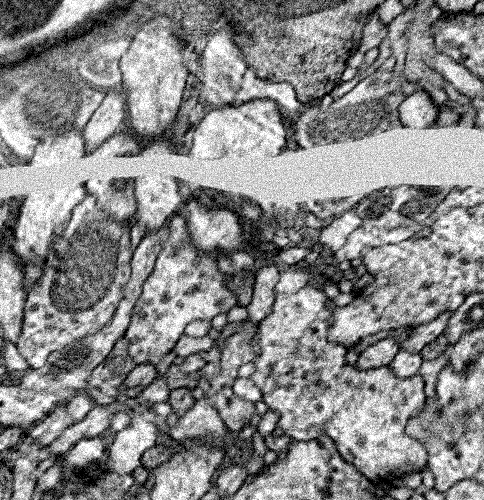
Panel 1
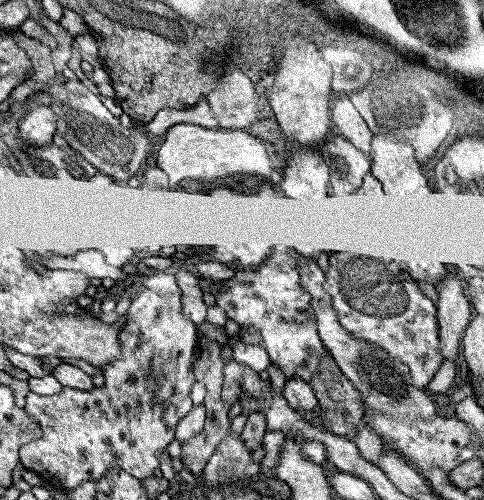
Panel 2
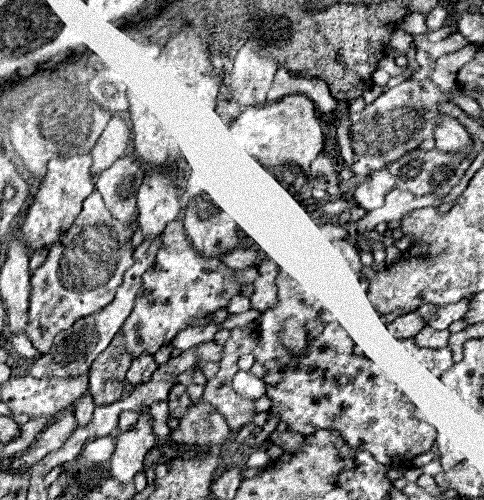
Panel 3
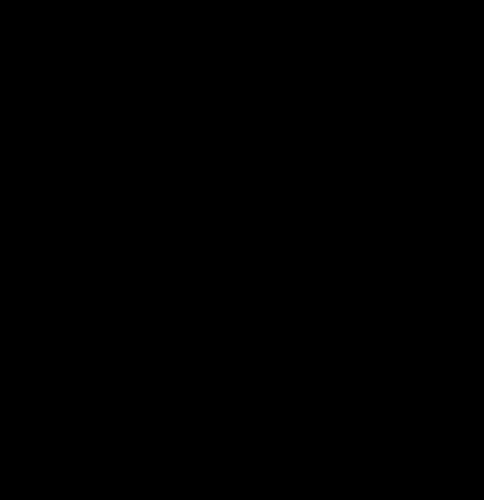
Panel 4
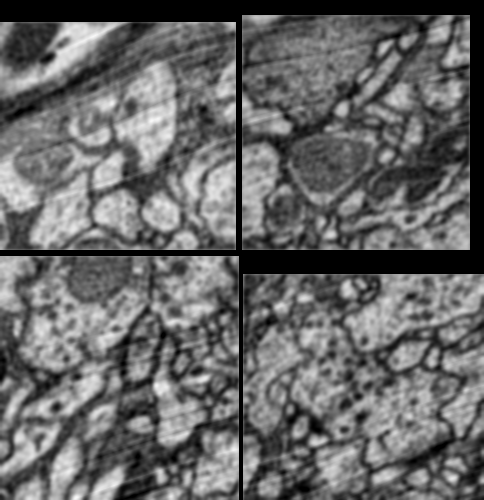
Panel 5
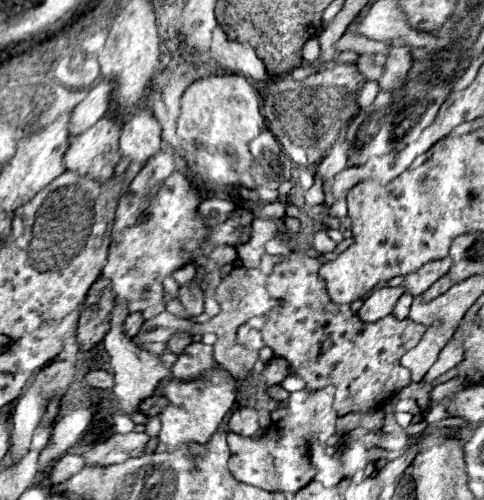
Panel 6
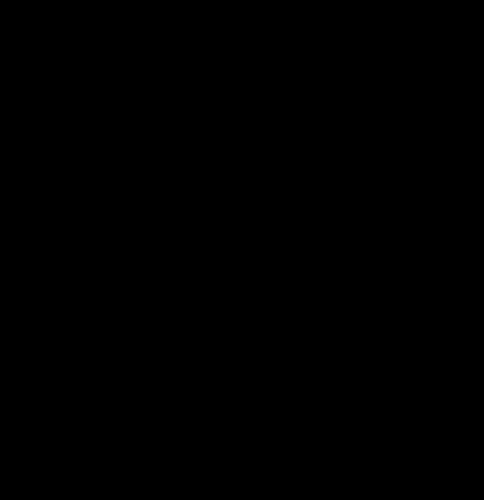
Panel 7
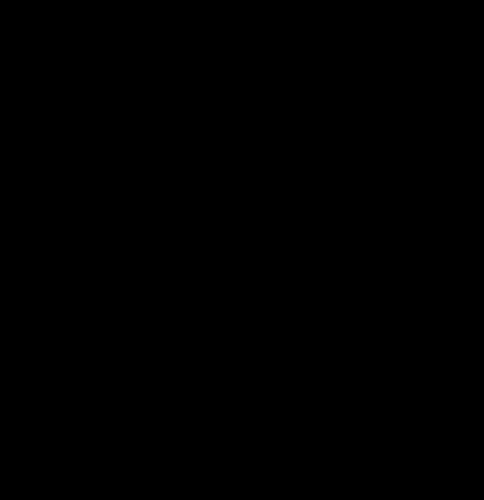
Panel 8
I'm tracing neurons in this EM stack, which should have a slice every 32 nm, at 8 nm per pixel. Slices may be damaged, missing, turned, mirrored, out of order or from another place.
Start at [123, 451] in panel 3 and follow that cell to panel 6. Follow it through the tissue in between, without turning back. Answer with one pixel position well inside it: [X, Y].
[139, 370]

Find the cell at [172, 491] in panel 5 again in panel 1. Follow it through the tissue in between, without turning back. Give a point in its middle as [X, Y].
[100, 493]

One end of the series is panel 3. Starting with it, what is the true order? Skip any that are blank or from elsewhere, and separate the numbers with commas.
3, 2, 1, 6, 5

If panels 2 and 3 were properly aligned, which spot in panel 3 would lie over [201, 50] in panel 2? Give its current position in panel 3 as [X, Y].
[288, 16]

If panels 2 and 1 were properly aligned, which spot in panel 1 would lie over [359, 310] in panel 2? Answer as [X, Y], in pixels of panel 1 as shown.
[94, 303]

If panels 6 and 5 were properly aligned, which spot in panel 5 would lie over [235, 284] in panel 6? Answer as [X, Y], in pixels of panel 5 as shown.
[270, 341]

